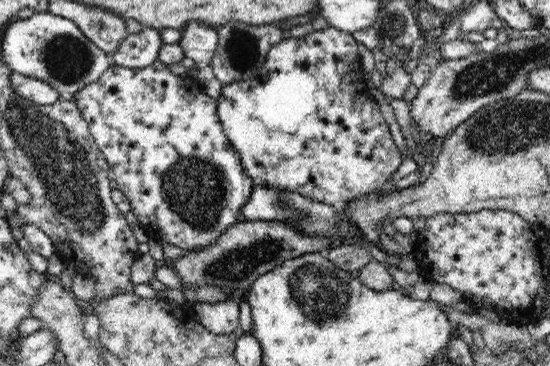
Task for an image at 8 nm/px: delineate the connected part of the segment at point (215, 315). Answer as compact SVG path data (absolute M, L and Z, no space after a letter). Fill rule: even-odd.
M231 297L213 304L198 301L194 309L202 325L212 333L233 335L240 327L240 304Z

